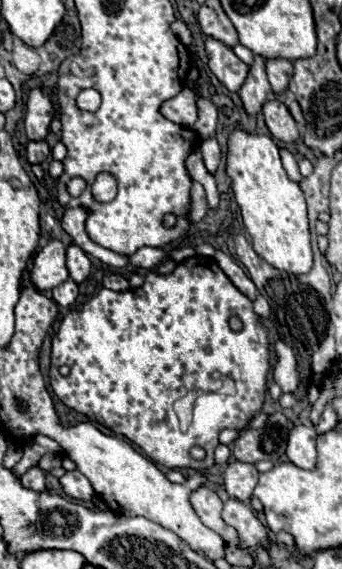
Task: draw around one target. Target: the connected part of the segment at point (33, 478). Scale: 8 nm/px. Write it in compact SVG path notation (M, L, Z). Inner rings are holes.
M32 467L30 471L26 471L20 479L20 483L26 487L26 489L32 489L32 491L44 491L44 479L46 479L46 473L40 469L40 467Z

